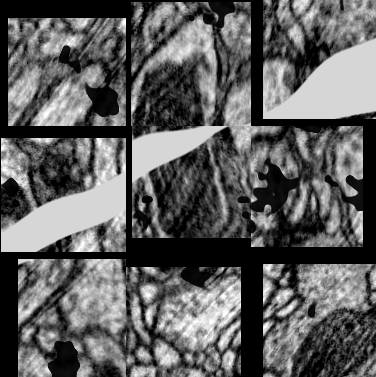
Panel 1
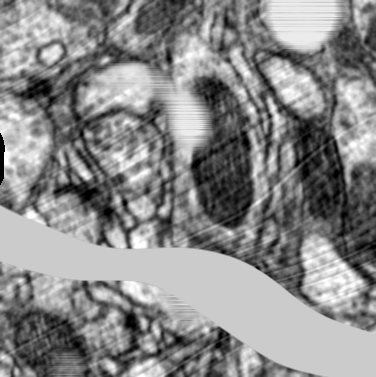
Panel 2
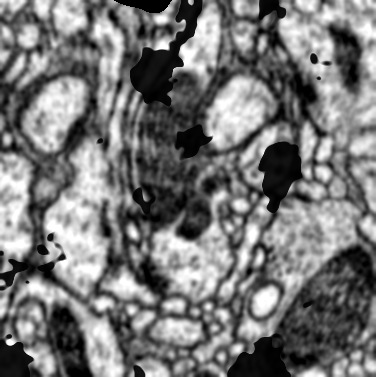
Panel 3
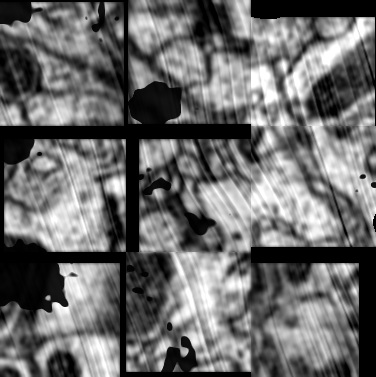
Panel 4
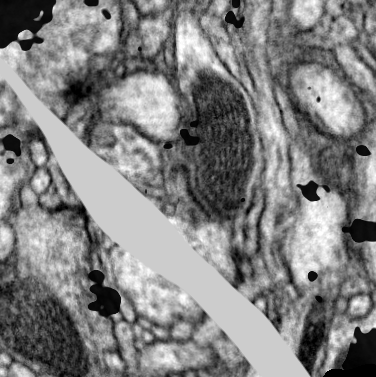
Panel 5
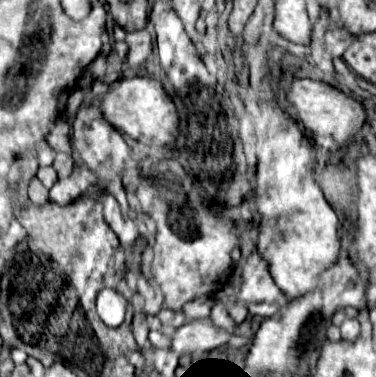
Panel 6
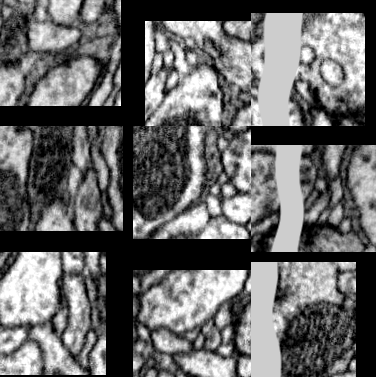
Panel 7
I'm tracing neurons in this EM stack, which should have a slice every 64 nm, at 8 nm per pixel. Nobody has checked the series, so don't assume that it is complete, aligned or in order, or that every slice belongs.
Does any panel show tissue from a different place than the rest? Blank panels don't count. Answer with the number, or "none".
4

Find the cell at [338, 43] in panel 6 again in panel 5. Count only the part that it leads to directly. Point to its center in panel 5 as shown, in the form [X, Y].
[342, 30]

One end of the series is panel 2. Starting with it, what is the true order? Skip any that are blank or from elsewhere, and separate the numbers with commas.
2, 7, 1, 5, 3, 6

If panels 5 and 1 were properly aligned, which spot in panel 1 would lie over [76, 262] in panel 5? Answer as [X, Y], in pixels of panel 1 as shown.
[304, 289]

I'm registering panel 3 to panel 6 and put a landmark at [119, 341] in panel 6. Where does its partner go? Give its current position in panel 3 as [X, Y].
[251, 333]

